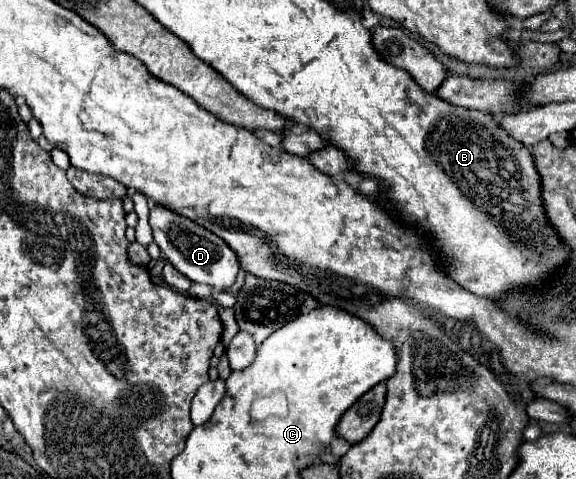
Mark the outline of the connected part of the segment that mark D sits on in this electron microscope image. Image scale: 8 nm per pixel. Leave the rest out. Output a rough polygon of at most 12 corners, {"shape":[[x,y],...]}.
{"shape":[[154,204],[164,258],[190,282],[228,290],[236,252],[214,232]]}

